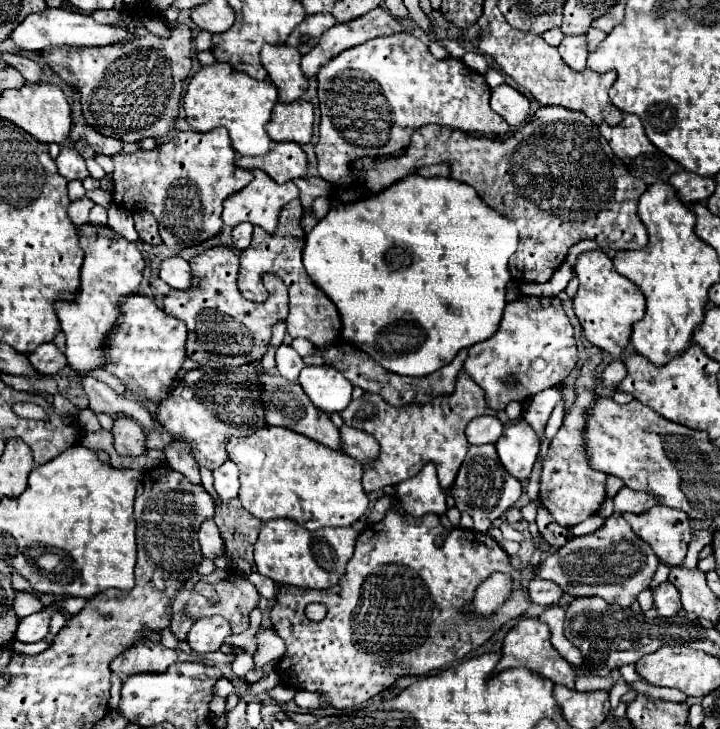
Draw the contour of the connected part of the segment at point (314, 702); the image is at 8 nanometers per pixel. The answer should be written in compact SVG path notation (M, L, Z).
M297 692L295 694L295 704L301 708L315 710L315 708L321 708L321 702L325 702L325 700L323 700L323 696L317 696L317 692Z

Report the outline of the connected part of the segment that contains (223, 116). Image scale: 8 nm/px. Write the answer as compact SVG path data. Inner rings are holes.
M215 62L211 66L203 66L191 78L183 98L183 108L191 130L209 132L217 126L225 126L229 130L231 144L239 154L263 156L273 146L273 140L267 134L267 122L277 102L279 92L271 82L255 80L245 72L233 70L225 62Z

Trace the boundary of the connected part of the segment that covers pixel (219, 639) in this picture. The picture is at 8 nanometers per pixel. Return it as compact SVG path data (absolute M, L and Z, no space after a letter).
M209 616L209 618L201 618L193 624L193 628L189 630L187 642L189 642L191 650L197 654L217 652L229 634L231 634L231 628L225 618Z

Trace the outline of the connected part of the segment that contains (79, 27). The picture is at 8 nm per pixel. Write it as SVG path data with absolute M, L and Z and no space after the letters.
M47 8L45 12L39 14L29 14L11 34L9 38L21 48L21 50L31 50L31 52L41 52L51 46L105 46L105 44L115 44L119 40L129 40L133 38L125 30L117 30L115 26L103 26L97 24L91 16L63 10L63 8Z

